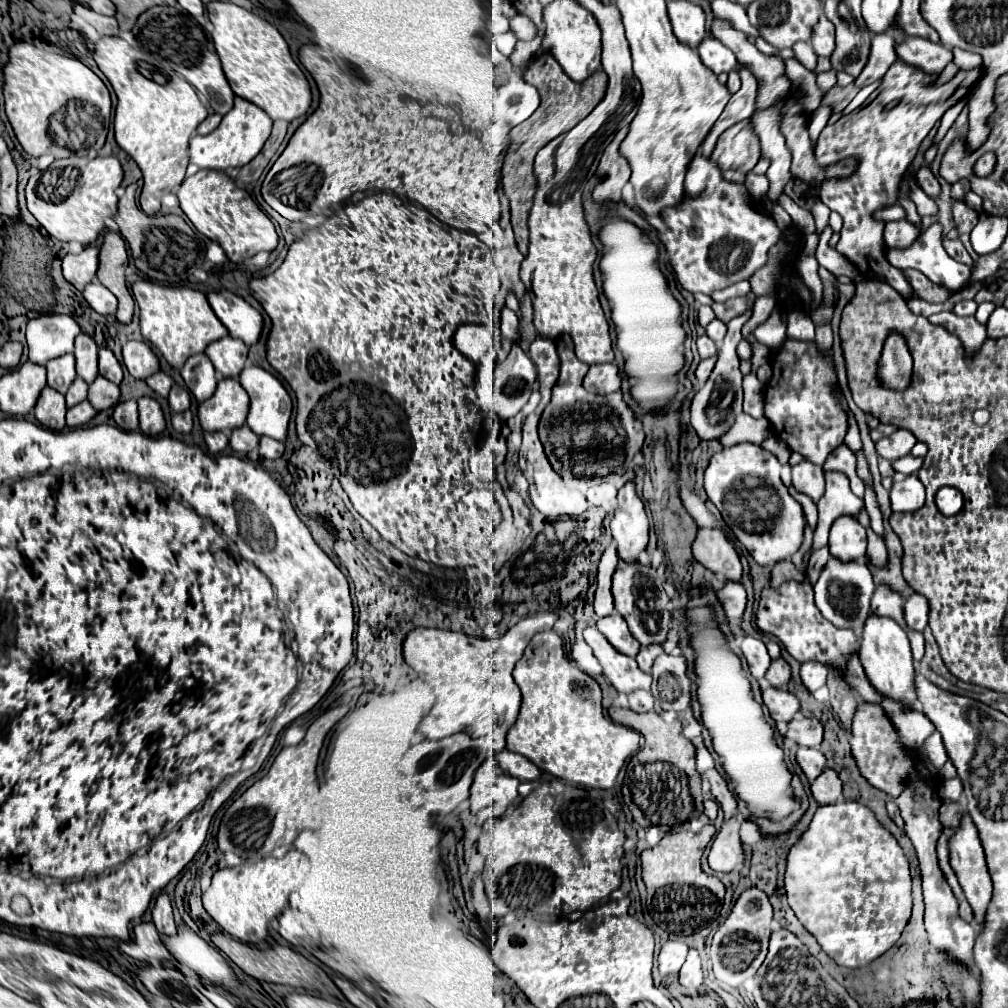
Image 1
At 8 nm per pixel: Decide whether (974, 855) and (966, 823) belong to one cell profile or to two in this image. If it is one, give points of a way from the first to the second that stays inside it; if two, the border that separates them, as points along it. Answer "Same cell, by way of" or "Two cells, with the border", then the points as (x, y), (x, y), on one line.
Same cell, by way of (968, 839)

